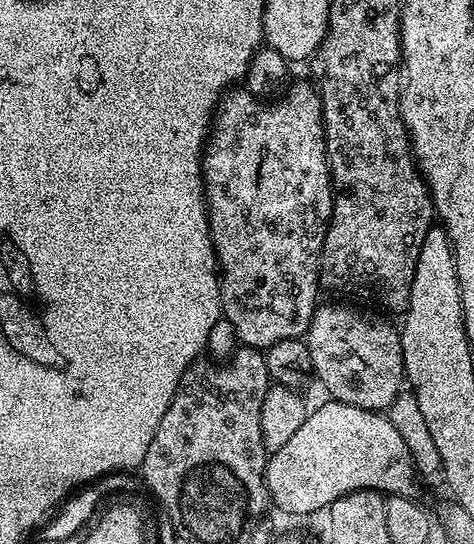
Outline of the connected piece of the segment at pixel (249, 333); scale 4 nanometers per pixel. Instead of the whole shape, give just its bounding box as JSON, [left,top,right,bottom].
[201,82,333,349]

